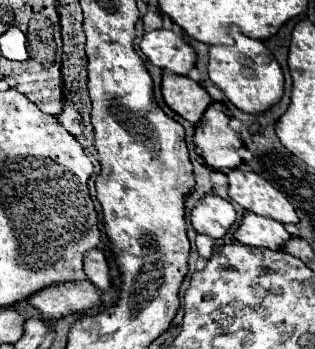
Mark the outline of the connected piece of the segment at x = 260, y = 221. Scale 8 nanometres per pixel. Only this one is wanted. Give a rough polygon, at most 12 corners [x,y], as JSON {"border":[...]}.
{"border":[[246,213],[236,239],[278,251],[290,239],[282,223]]}

